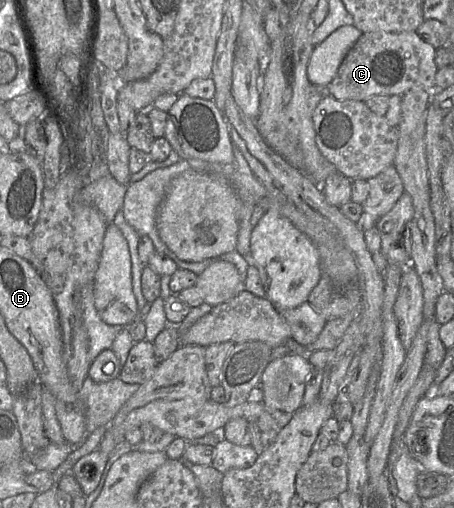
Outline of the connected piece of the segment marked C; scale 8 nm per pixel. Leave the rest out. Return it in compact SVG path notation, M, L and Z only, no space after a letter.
M416 31L363 33L329 84L329 94L338 100L364 102L373 95L402 96L412 88L432 93L438 71L435 55L436 48L423 41Z

